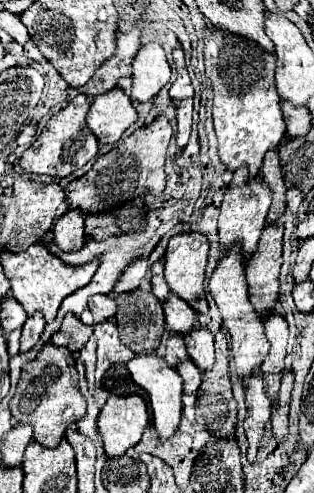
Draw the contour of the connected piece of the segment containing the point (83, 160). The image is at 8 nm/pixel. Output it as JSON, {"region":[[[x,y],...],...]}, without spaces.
{"region":[[[76,95],[64,109],[50,117],[48,125],[40,133],[40,137],[22,153],[20,167],[28,173],[42,173],[52,177],[66,177],[76,169],[84,167],[98,153],[98,141],[94,133],[86,127],[86,115],[90,111],[90,99],[86,95]]]}

